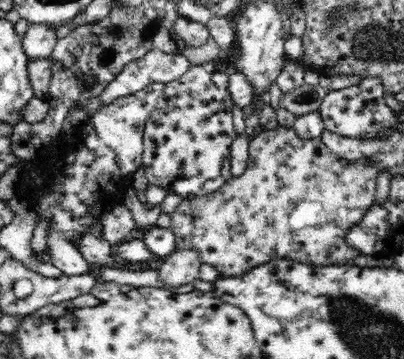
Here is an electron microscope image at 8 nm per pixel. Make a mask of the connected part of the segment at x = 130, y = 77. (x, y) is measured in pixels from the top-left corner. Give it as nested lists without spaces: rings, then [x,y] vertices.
[[[152,50],[142,59],[124,66],[117,76],[108,82],[98,95],[100,105],[105,106],[119,97],[132,95],[154,81],[167,84],[182,77],[192,67],[192,62],[182,54]]]

